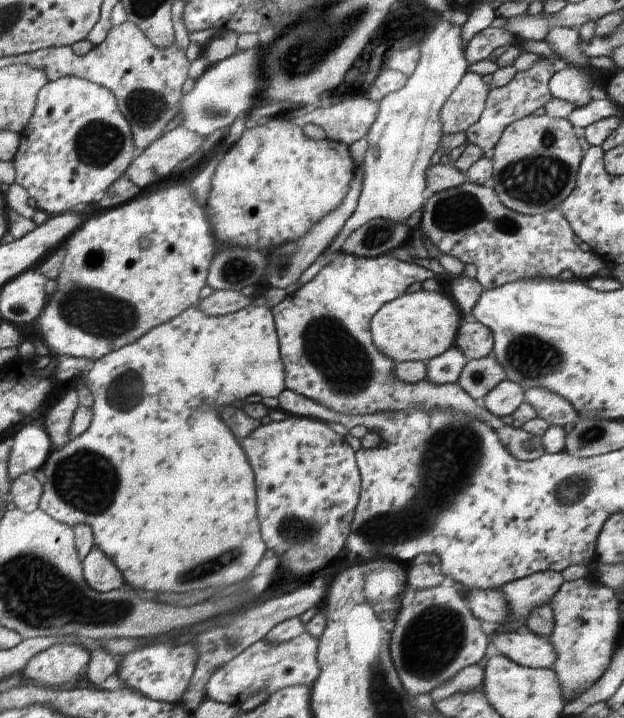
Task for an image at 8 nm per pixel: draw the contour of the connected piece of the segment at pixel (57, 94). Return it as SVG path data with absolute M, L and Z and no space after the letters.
M65 76L55 81L48 81L40 92L36 94L35 112L31 116L30 122L27 124L26 130L20 132L22 142L20 143L18 154L12 160L14 165L16 176L15 183L20 184L30 198L34 198L36 201L36 208L44 210L48 215L59 215L66 212L74 212L74 210L82 209L90 205L97 195L102 194L109 186L112 186L120 177L125 176L126 169L130 166L130 163L137 156L134 155L134 140L132 131L128 121L122 116L120 108L118 108L116 97L103 86L96 84L95 82L88 82L88 80L82 80L82 78L76 78L75 76Z

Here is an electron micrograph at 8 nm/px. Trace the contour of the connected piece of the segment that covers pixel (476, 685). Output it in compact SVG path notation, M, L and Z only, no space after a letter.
M480 665L468 666L464 670L460 670L456 676L452 676L452 680L444 682L442 686L434 688L430 692L432 702L440 702L440 700L446 700L452 694L458 694L458 692L476 692L476 690L482 690L484 686L484 672L483 667Z

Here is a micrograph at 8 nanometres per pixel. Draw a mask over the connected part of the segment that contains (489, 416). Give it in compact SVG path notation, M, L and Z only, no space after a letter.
M342 251L334 253L330 264L271 309L284 364L285 388L323 404L332 412L350 416L402 412L408 408L450 414L462 412L464 416L474 416L488 424L516 460L532 461L542 456L546 452L542 437L505 424L462 390L457 382L432 384L427 379L416 384L400 382L394 376L396 362L384 356L372 342L370 321L376 312L408 292L411 284L436 278L434 274L417 263L397 259L392 252L376 258Z

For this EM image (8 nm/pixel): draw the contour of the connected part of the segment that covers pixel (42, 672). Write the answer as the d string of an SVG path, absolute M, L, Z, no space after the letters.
M54 644L26 664L22 678L39 687L78 682L86 676L90 653L79 644Z

